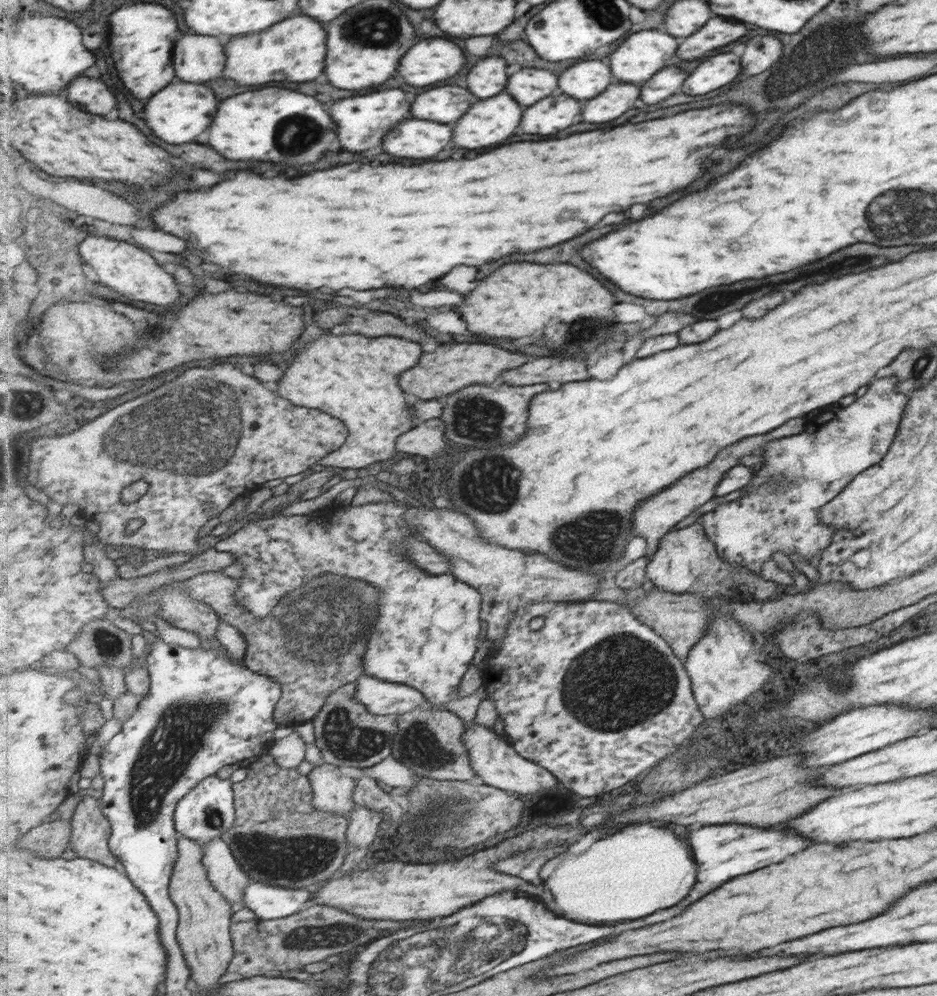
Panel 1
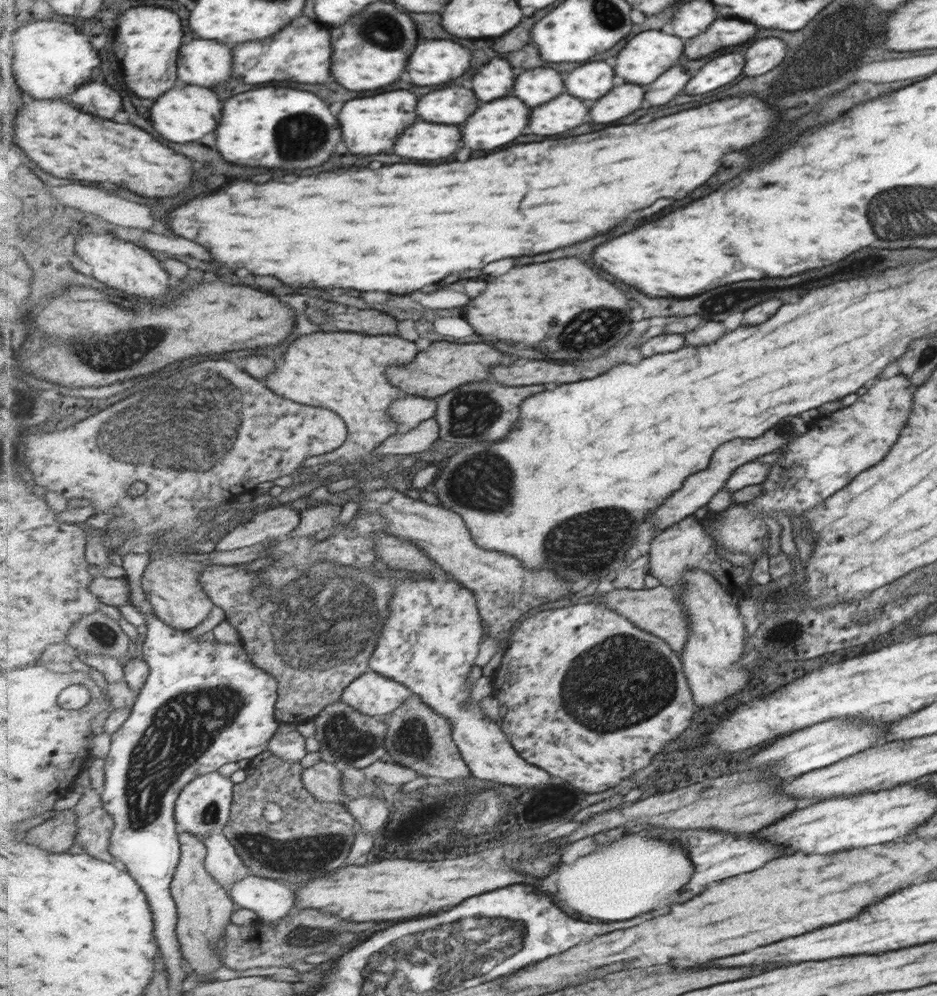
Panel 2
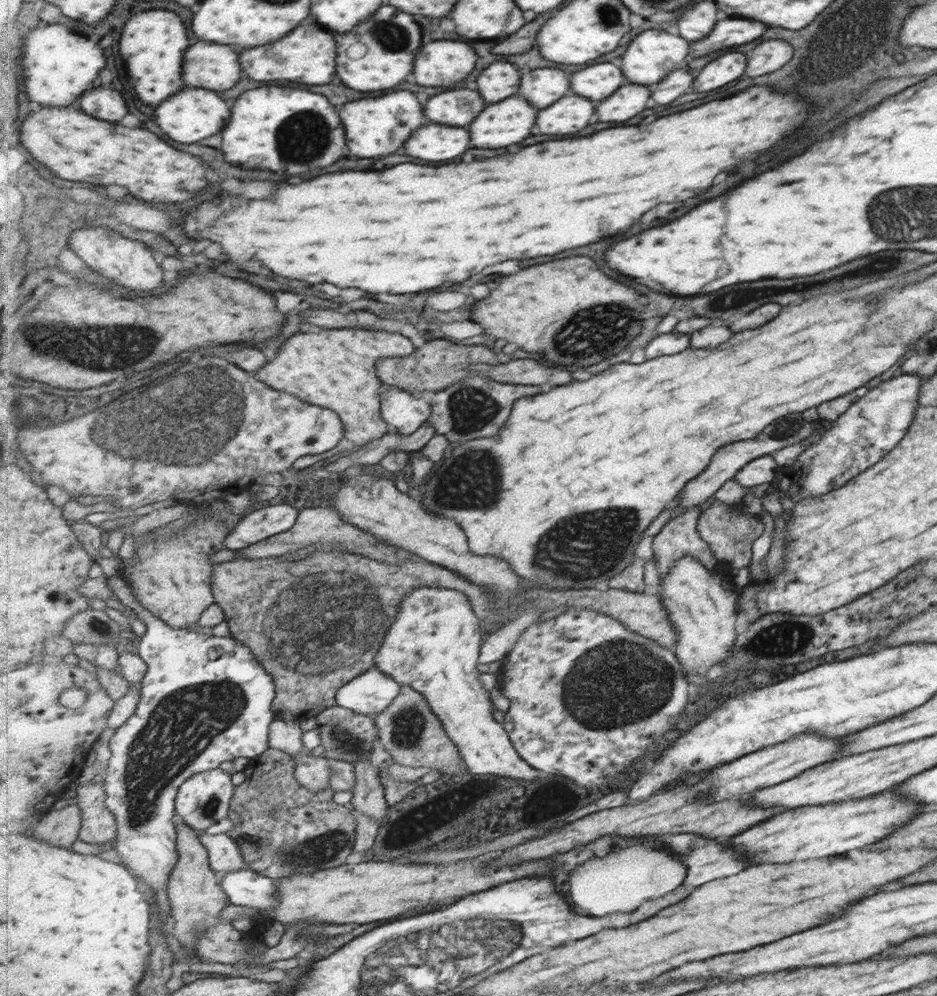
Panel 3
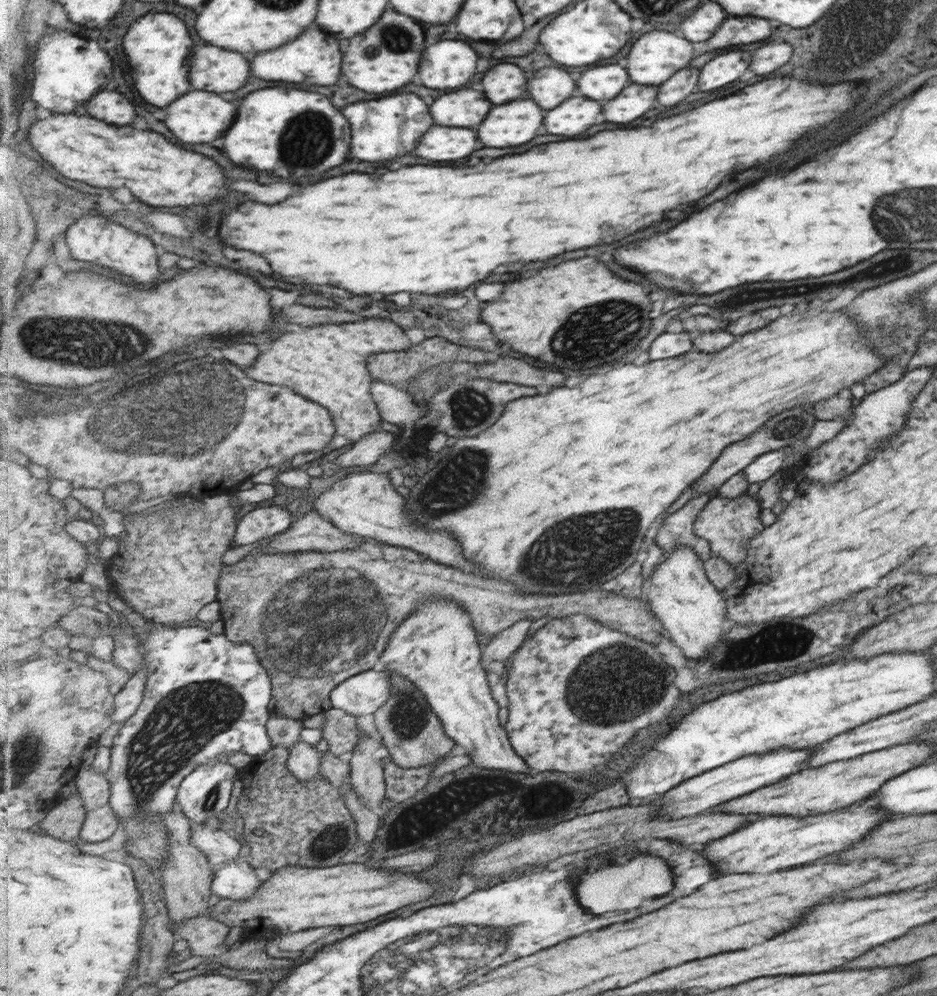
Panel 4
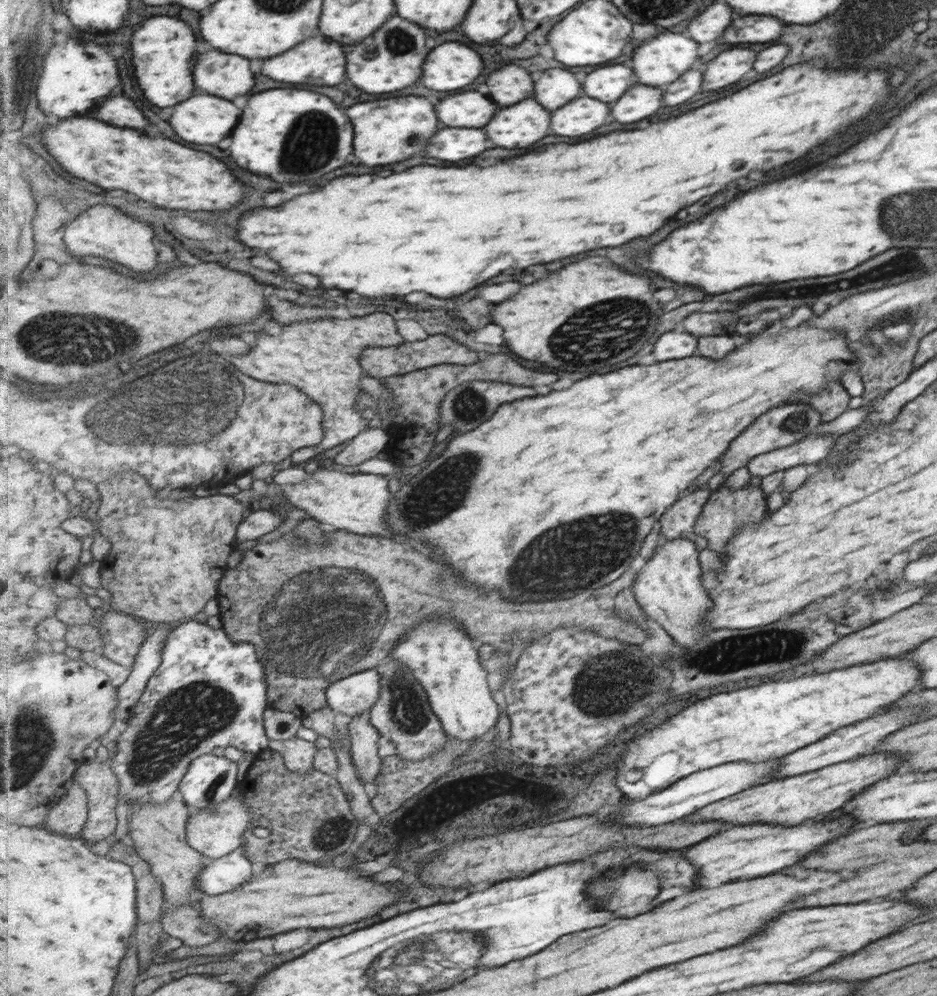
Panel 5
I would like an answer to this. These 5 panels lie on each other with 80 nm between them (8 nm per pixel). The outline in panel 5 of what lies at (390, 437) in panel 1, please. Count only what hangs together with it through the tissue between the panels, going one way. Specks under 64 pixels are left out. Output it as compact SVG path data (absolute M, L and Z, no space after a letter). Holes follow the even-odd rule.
M377 312L377 314L369 314L369 316L363 316L363 318L351 318L351 320L339 320L339 318L333 318L333 320L313 320L313 322L297 322L297 324L291 324L291 326L285 326L285 330L279 334L279 336L269 336L269 334L263 334L263 336L259 336L259 340L255 342L255 346L253 346L253 352L249 352L246 355L239 355L238 357L231 358L231 362L243 373L247 376L256 378L260 381L265 382L274 382L274 383L289 383L293 386L298 386L299 390L302 390L307 396L310 396L314 399L315 402L318 402L322 409L324 410L325 420L323 425L325 425L325 431L323 440L317 446L303 447L301 450L297 450L291 456L292 464L301 465L302 463L307 463L312 461L313 456L317 456L319 453L324 453L326 450L331 448L335 448L335 446L339 446L339 444L343 444L343 442L347 442L347 440L351 440L351 438L355 438L357 434L361 434L365 429L369 429L369 420L367 418L363 418L361 416L361 411L355 407L355 402L357 402L357 396L364 392L362 389L362 376L367 374L362 367L361 356L363 352L365 352L365 348L369 348L369 346L399 346L401 344L401 340L405 342L404 338L401 338L402 334L399 334L399 330L397 330L397 326L395 326L396 320L393 319L391 314L385 314L385 312Z

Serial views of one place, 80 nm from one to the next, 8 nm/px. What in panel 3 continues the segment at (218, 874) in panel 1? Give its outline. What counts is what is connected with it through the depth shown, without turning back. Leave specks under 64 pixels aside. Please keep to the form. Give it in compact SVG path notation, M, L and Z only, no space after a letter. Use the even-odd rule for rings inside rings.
M201 832L199 837L210 854L211 868L220 874L220 877L231 871L238 871L247 867L241 847L227 832L218 834Z

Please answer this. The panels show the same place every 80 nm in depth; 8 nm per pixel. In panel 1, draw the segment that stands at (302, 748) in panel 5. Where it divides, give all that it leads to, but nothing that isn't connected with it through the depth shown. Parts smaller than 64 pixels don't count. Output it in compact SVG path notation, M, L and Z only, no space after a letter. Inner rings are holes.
M331 763L314 767L308 774L314 787L314 806L320 811L345 815L351 822L352 810L357 806L354 790L357 779L349 778L341 768Z

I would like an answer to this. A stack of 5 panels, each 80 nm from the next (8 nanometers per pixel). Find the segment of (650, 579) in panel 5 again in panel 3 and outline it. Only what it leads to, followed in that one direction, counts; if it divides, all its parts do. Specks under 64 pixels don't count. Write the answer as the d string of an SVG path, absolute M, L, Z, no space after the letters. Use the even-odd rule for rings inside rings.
M682 556L661 578L661 599L667 609L668 622L676 632L675 654L687 674L705 676L709 666L727 658L735 646L735 594L719 586L719 582L693 557Z

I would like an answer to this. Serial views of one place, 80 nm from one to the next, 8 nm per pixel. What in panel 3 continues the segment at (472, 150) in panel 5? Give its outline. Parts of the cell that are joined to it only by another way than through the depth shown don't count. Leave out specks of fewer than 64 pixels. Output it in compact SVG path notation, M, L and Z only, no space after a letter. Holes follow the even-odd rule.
M429 124L409 138L405 154L429 162L441 162L465 154L469 146L471 146L471 134L465 128Z

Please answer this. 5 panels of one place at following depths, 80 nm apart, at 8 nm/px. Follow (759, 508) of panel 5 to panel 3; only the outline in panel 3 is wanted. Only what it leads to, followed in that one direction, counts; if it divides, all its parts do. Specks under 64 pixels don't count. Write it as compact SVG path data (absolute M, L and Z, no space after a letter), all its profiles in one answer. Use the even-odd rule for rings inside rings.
M713 501L704 511L700 512L697 520L697 534L709 545L712 555L719 563L731 569L747 567L751 560L751 543L761 536L764 526L754 517L743 512L742 503L725 505L721 501Z

